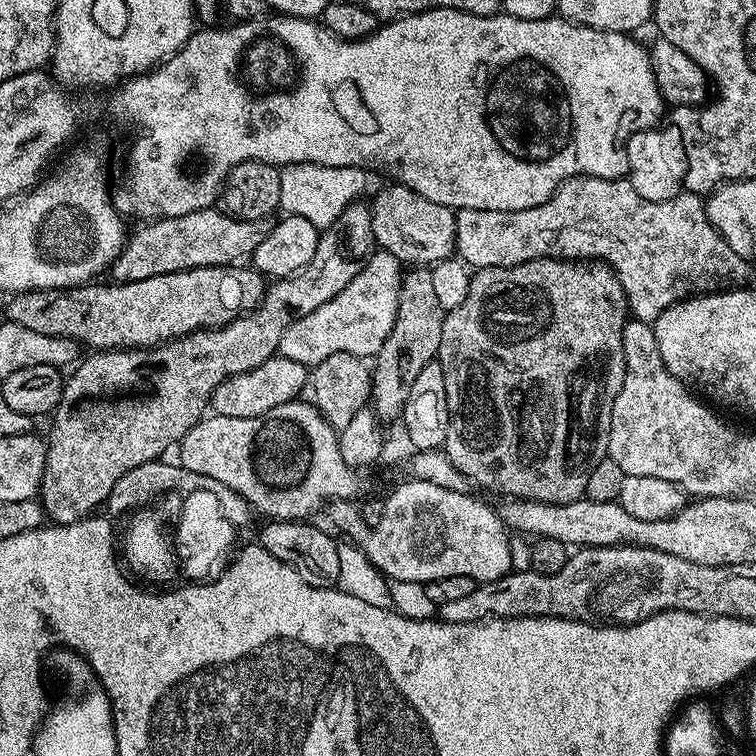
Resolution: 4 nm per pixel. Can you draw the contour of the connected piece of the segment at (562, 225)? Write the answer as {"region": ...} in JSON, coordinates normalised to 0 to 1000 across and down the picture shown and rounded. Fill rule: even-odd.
{"region":[[[759,233],[754,238],[747,238],[730,261],[722,267],[717,267],[712,272],[706,272],[701,278],[680,278],[679,280],[665,280],[664,278],[616,278],[607,276],[603,280],[603,333],[607,343],[626,356],[652,354],[653,352],[680,352],[689,349],[697,344],[759,344],[763,347],[798,347],[808,352],[810,358],[815,361],[817,373],[823,378],[823,384],[831,396],[831,411],[843,423],[854,423],[866,426],[868,422],[878,414],[878,409],[886,406],[888,402],[898,402],[901,397],[911,396],[917,392],[930,392],[944,386],[956,386],[959,384],[972,384],[980,378],[988,377],[989,372],[989,349],[991,345],[985,340],[979,339],[971,331],[966,331],[963,321],[950,310],[950,304],[937,291],[937,276],[933,266],[927,263],[919,254],[903,253],[898,259],[886,262],[881,267],[860,267],[854,262],[849,262],[839,251],[839,246],[828,235],[819,238],[803,238],[802,235],[791,235],[790,233]],[[913,341],[926,341],[926,357],[913,357],[913,349],[902,347],[913,347]]]}

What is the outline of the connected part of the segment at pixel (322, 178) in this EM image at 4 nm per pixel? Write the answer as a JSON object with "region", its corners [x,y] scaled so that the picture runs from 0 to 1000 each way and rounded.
{"region":[[[378,217],[370,222],[373,257],[370,275],[380,284],[398,284],[407,288],[422,304],[434,302],[454,283],[462,270],[485,241],[488,229],[480,221],[426,222],[421,217]]]}

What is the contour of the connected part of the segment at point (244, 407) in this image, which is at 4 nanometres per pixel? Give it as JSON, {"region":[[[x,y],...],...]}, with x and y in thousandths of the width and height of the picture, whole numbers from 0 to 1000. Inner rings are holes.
{"region":[[[369,468],[358,471],[347,484],[295,503],[280,522],[279,544],[299,553],[341,553],[341,548],[352,548],[352,542],[362,542],[362,537],[393,528],[397,517],[403,517],[409,496],[409,488],[399,479],[384,479],[384,474]]]}

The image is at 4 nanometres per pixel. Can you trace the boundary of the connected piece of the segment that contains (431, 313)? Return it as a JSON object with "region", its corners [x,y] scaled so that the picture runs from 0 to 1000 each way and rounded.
{"region":[[[545,352],[533,361],[526,389],[526,415],[516,447],[505,452],[505,463],[495,474],[492,495],[492,522],[489,538],[504,557],[528,557],[534,549],[537,526],[553,500],[553,493],[563,485],[563,479],[578,475],[585,452],[585,426],[589,410],[579,405],[569,358],[561,352]]]}

